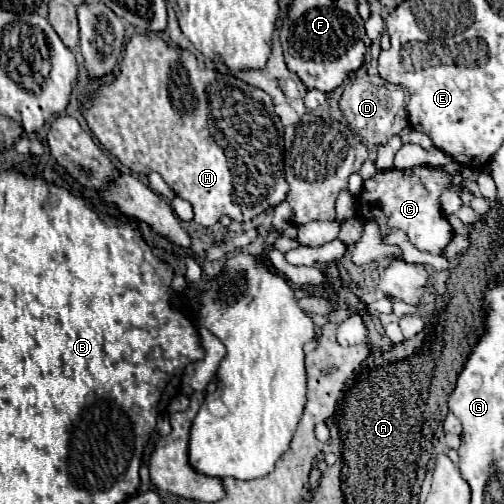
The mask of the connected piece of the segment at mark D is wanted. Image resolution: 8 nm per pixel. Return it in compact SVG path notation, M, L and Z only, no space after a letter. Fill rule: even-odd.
M361 76L355 78L343 92L341 110L347 116L347 122L353 132L357 132L369 144L387 142L391 136L399 134L403 126L407 126L407 112L405 112L405 90L397 84L383 80L381 76Z

